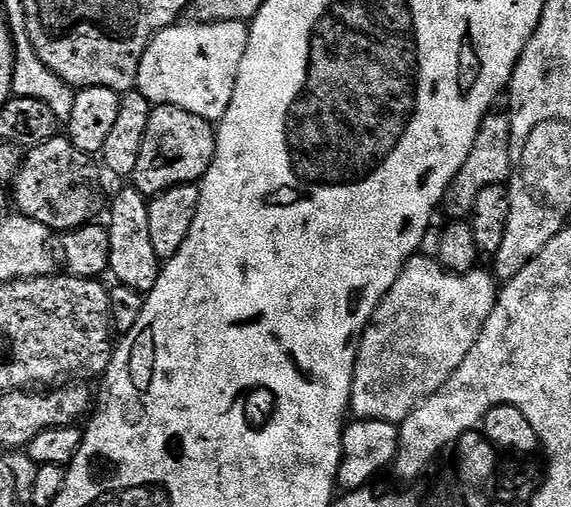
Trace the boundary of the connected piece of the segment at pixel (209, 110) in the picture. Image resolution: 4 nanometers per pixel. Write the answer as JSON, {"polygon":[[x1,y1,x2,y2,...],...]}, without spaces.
{"polygon":[[242,21,169,25,157,33,156,38,146,47,138,67,136,89,146,95,153,106,173,105,182,111,190,111,190,115,198,115,213,123,220,122,234,95,238,67,242,67,242,55,246,55,248,46,248,30,249,26]]}

